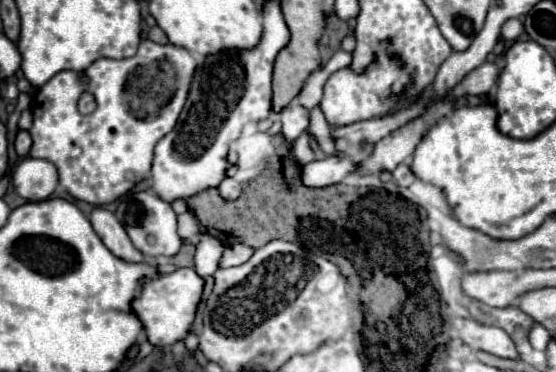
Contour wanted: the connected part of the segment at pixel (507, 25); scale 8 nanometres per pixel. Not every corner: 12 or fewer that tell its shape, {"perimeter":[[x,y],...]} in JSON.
{"perimeter":[[507,19],[501,37],[515,41],[523,33],[519,19]]}

